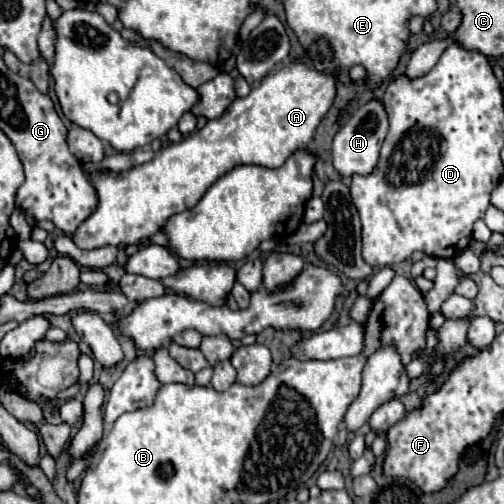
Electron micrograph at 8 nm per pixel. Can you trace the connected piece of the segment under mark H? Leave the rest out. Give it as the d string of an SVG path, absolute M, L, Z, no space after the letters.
M373 99L361 109L357 109L333 139L333 167L337 169L337 173L343 177L369 175L377 165L379 149L385 135L387 135L387 113L383 105Z

